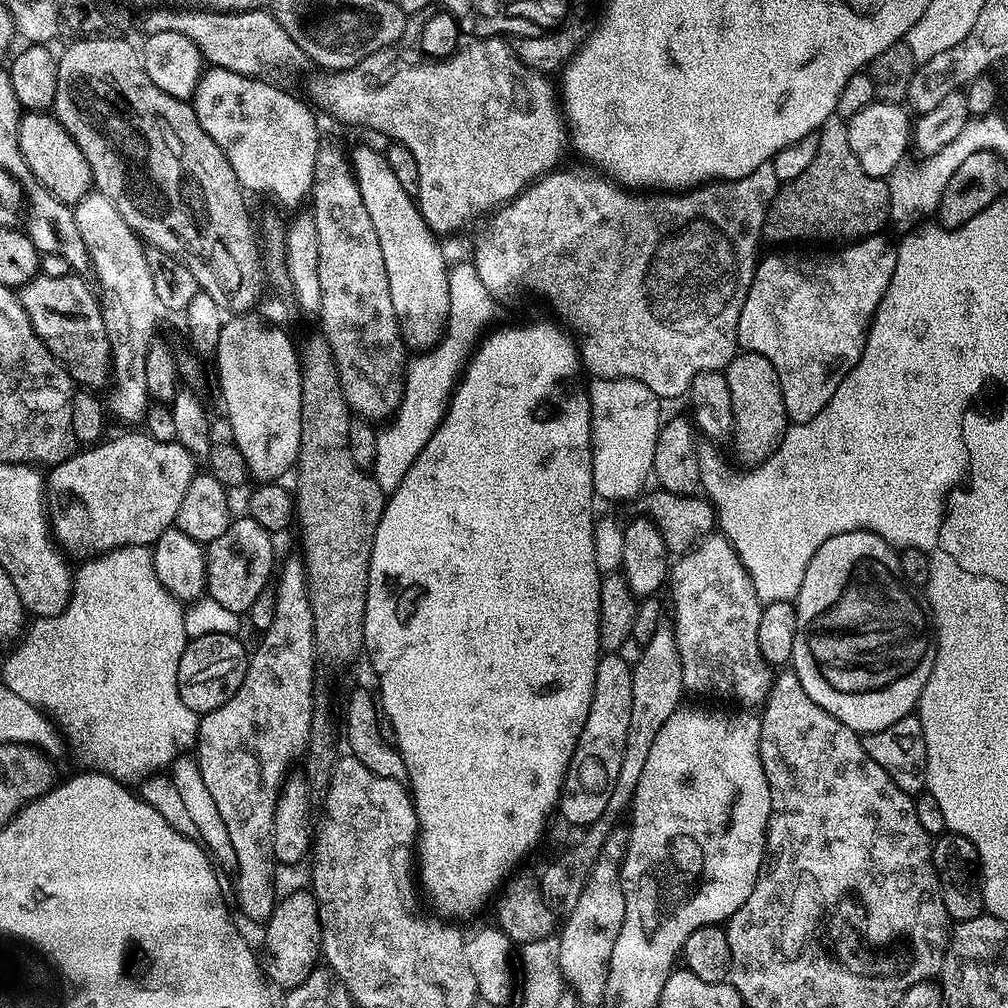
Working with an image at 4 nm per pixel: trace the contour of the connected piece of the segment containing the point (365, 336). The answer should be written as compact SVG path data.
M321 143L314 158L314 178L310 193L310 211L318 226L318 283L322 286L322 306L318 319L322 334L328 340L334 354L340 385L349 409L357 417L369 422L388 422L400 409L404 393L406 371L406 345L400 335L400 323L394 314L394 302L390 302L390 278L386 278L386 262L382 262L382 246L378 246L378 230L362 206L362 194L358 190L356 175L352 172L349 153L340 144Z

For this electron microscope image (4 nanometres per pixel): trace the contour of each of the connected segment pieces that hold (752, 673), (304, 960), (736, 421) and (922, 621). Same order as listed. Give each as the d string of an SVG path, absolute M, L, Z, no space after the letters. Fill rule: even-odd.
M709 534L692 551L683 553L677 560L680 561L677 564L675 561L670 568L670 627L676 635L685 693L763 705L772 689L774 672L758 648L758 618L762 605L739 554L723 535Z
M310 890L304 892L292 892L288 897L281 899L275 905L272 915L266 921L268 929L264 932L264 944L268 947L268 964L266 960L266 975L273 985L281 986L284 990L298 987L300 983L306 982L306 978L313 969L317 967L322 956L320 946L320 904L316 901L316 896Z
M747 350L741 351L729 362L724 377L730 386L731 435L736 436L736 452L741 462L748 464L744 466L759 466L770 459L790 427L780 379L774 366L770 366L762 354Z
M876 532L838 534L822 542L810 558L810 566L806 566L802 590L798 590L794 601L796 633L790 668L802 682L802 690L850 730L861 734L886 730L898 718L917 711L926 678L930 678L934 666L936 646L927 603L916 592L902 574L897 549Z

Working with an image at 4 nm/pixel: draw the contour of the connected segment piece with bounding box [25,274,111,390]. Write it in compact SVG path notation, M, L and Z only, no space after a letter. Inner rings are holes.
M37 274L25 283L28 292L44 292L44 316L40 316L40 320L31 316L31 325L52 356L64 365L75 383L92 390L99 389L98 386L107 383L111 367L109 336L106 334L105 322L101 320L99 299L94 294L84 296L84 300L68 300L64 284L60 284L60 288L52 288L51 278L56 280L56 276Z

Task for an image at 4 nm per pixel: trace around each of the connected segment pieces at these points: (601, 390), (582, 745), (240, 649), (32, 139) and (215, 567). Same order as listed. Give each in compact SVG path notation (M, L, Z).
M630 378L593 379L591 383L586 391L592 415L592 491L599 499L635 501L652 476L662 401L642 382Z
M619 654L601 655L594 674L594 698L590 702L590 714L586 714L586 726L578 738L574 758L568 764L560 791L558 812L564 815L566 823L587 826L602 818L606 802L610 802L610 794L614 794L614 782L618 782L618 769L622 767L622 750L626 750L626 734L630 730L630 698L633 694L632 665L627 664Z
M202 634L191 637L178 666L178 694L190 710L197 714L218 710L242 686L242 678L248 669L250 652L243 642L230 634Z
M24 112L20 117L18 146L34 178L63 204L75 206L93 191L90 162L86 162L82 150L78 150L78 142L74 142L74 138L66 134L64 127L56 121L55 115L48 112Z
M246 514L233 519L228 525L226 534L214 538L206 546L205 582L206 592L214 598L214 602L226 606L226 610L234 610L248 614L255 600L265 593L266 584L272 576L272 540L273 537L265 528L258 526Z

